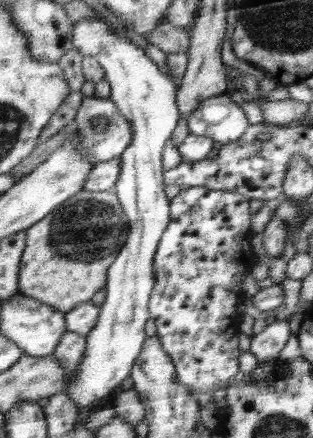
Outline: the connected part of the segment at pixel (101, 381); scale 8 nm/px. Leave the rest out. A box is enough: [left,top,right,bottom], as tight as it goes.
[64,16,180,420]

